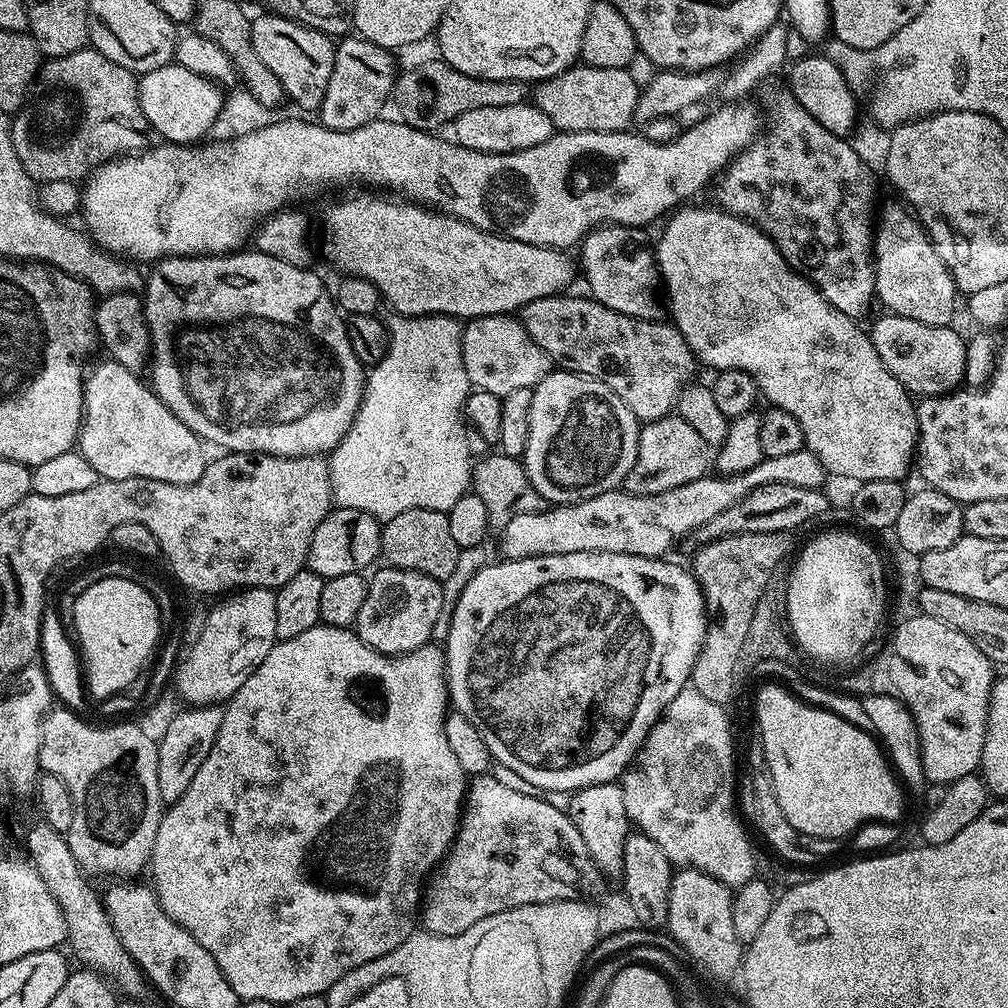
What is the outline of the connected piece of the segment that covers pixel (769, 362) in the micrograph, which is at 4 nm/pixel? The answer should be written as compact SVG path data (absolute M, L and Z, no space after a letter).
M681 206L667 217L664 229L660 232L660 237L655 237L654 251L656 254L656 267L660 269L660 279L663 291L666 293L666 308L672 311L671 323L686 338L690 350L696 355L697 361L704 364L711 370L723 370L725 368L737 368L754 378L759 395L764 396L773 408L786 410L786 414L794 417L794 422L802 430L804 439L803 447L807 451L813 452L818 458L818 462L824 467L825 473L836 476L845 476L851 482L863 482L865 480L898 480L903 481L904 475L911 467L914 451L916 447L916 425L914 423L914 404L909 393L882 366L878 358L878 350L874 350L872 337L867 331L859 328L857 321L853 317L842 314L821 294L806 277L795 272L786 262L786 258L778 250L778 246L772 239L763 232L757 224L750 220L745 220L743 216L736 216L733 212L725 212L719 206L713 208L688 208L692 206Z

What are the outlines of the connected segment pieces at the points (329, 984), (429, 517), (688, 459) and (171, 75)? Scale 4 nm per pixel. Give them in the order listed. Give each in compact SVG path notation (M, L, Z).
M323 622L298 634L298 638L277 640L254 674L227 701L218 738L194 774L194 782L160 817L150 861L156 897L167 916L206 946L241 1001L261 1000L282 1006L298 998L324 996L347 972L391 952L393 955L417 931L426 877L448 855L456 839L466 795L466 773L450 751L444 729L444 718L450 711L446 652L434 645L429 642L402 656L384 656L362 643L351 627L335 628Z
M406 510L394 518L383 521L380 529L380 555L389 568L401 568L418 574L426 574L441 582L456 572L460 564L462 549L450 535L450 522L447 512L438 510Z
M669 414L649 420L641 427L636 461L622 488L635 496L662 494L666 490L674 490L674 486L686 486L686 482L702 478L709 468L710 448L704 443L702 434L698 434L698 430L694 430L694 426L679 414Z
M175 62L143 73L138 83L142 114L146 114L153 133L170 144L191 146L203 141L211 133L226 97L220 84Z

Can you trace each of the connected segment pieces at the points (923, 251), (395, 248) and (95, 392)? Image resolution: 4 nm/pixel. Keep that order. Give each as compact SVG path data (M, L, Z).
M903 203L888 204L884 209L879 209L878 219L874 224L872 238L872 259L876 273L875 299L885 304L887 311L893 316L914 318L914 322L926 322L926 326L948 326L952 321L952 307L956 304L958 289L950 270L942 262L942 258L934 250L928 240L923 226L915 215Z
M368 194L372 196L352 196L349 200L344 200L341 204L336 204L328 212L324 224L328 227L328 244L332 247L332 260L340 268L345 268L345 273L353 276L361 276L376 287L381 297L392 307L393 313L402 316L454 316L461 321L477 320L480 316L503 316L505 314L519 313L521 308L525 308L530 302L538 298L555 296L563 293L564 288L572 280L572 275L577 275L578 268L568 257L567 251L558 248L543 248L527 244L521 240L512 240L509 236L497 236L494 232L483 232L473 224L467 224L465 220L459 220L453 216L447 216L445 212L429 210L425 205L415 203L403 198L393 198L388 194Z
M104 358L101 364L87 369L84 377L84 410L80 417L78 451L94 466L97 477L105 480L125 480L126 478L150 478L171 484L193 484L202 478L206 457L205 445L195 436L171 408L147 383L140 381L137 373L126 366Z

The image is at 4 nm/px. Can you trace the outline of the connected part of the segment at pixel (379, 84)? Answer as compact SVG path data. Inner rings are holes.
M349 34L336 44L336 53L334 54L334 70L330 70L330 83L326 85L326 98L322 98L322 106L318 110L318 120L319 123L323 124L325 128L329 128L330 130L338 130L341 132L342 130L358 130L358 126L366 126L370 121L377 119L381 115L380 112L384 108L384 103L389 103L390 97L393 95L395 86L396 86L396 77L398 75L398 67L396 68L396 60L391 51L387 48L383 48L382 46L378 46L374 42L370 42L369 40L363 40L359 34Z

